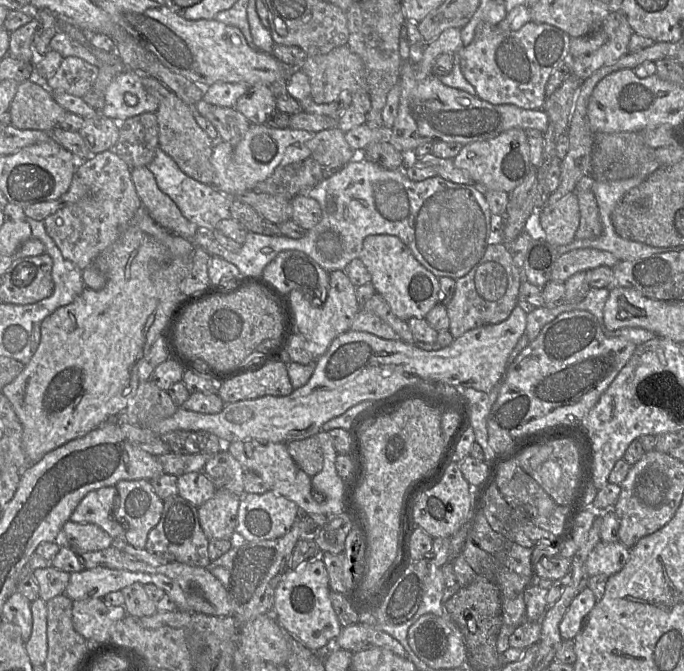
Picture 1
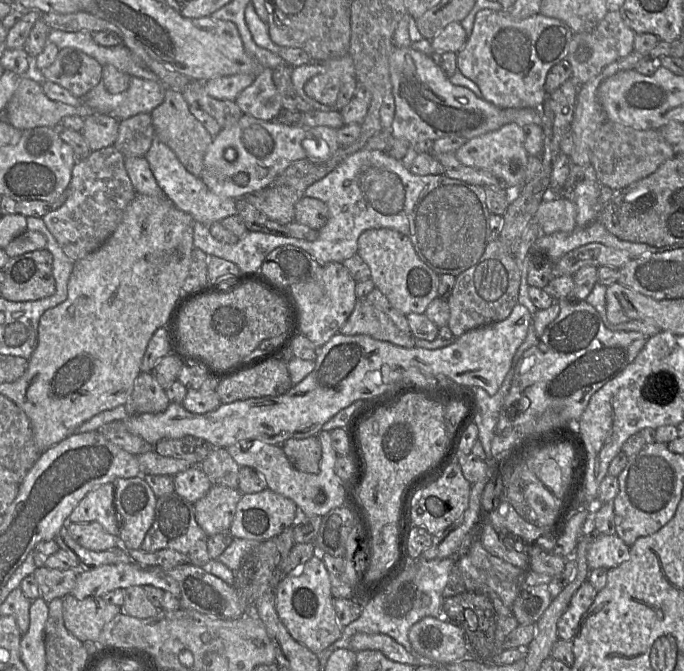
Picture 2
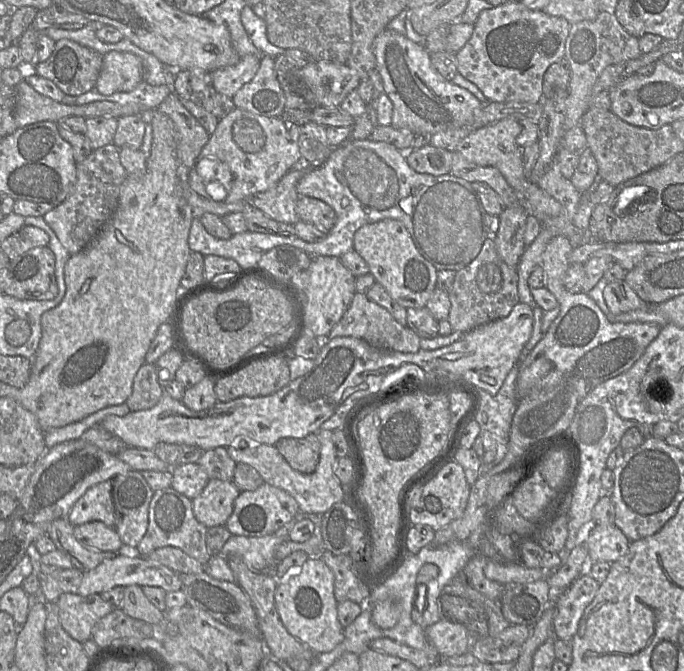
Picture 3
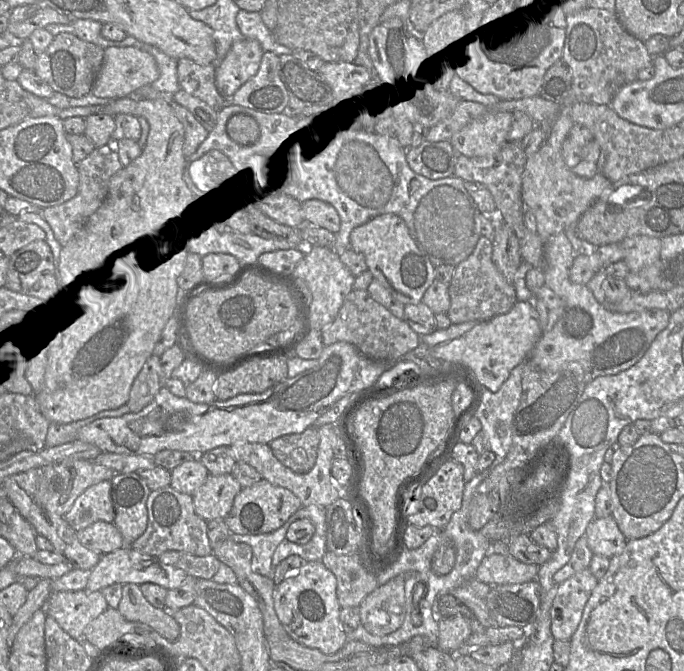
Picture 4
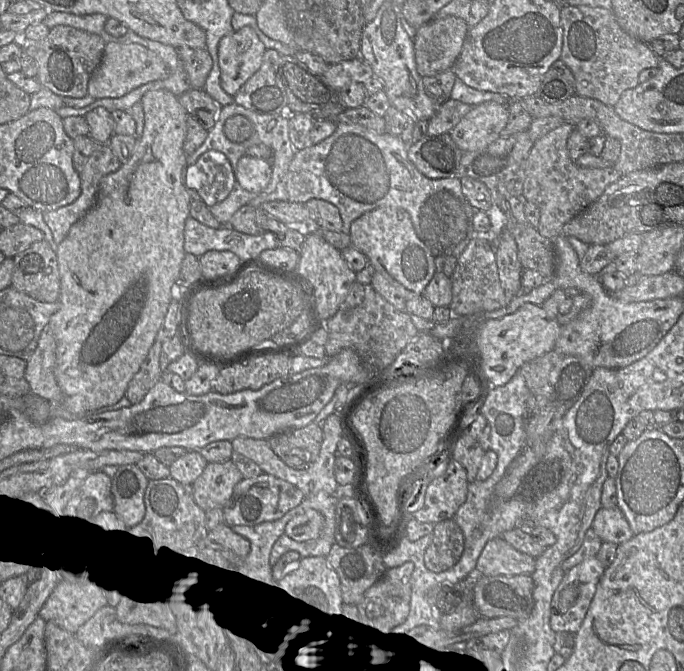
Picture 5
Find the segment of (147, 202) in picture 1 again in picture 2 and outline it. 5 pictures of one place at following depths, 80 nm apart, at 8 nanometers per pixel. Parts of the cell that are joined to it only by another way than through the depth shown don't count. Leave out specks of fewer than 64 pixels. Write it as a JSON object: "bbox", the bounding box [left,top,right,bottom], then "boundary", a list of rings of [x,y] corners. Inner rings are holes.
{"bbox":[125,157,168,199],"boundary":[[[125,157],[125,169],[137,194],[159,199],[168,199],[150,169],[144,157]]]}

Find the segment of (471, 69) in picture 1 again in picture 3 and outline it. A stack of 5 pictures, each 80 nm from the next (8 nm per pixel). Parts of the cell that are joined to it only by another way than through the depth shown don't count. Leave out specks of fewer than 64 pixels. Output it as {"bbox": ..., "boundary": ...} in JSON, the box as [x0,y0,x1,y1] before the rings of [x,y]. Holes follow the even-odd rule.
{"bbox":[456,1,570,103],"boundary":[[[521,1],[482,10],[470,39],[456,53],[457,71],[474,83],[488,102],[538,103],[543,99],[546,70],[565,57],[570,25],[563,17],[528,9]]]}

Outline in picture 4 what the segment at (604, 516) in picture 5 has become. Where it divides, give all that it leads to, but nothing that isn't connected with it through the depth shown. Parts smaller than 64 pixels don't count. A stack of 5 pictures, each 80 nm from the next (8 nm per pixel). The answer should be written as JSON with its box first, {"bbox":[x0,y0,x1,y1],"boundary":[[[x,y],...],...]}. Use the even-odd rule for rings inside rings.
{"bbox":[585,516,627,558],"boundary":[[[612,516],[594,518],[587,526],[585,536],[593,554],[611,558],[623,552],[627,540]]]}

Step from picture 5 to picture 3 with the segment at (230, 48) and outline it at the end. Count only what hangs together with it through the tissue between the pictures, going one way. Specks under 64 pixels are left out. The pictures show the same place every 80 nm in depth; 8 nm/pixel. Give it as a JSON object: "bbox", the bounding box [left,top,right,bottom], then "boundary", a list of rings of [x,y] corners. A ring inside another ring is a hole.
{"bbox":[210,54,261,98],"boundary":[[[248,54],[239,59],[235,65],[226,66],[210,72],[215,90],[229,98],[253,79],[260,67],[261,59]]]}

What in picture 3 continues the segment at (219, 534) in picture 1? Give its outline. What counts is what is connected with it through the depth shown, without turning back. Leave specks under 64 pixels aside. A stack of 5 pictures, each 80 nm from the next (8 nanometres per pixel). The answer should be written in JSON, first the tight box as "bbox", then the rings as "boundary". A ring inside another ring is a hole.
{"bbox":[192,479,240,529],"boundary":[[[210,479],[203,491],[192,500],[195,518],[207,529],[225,526],[240,493],[233,481]]]}

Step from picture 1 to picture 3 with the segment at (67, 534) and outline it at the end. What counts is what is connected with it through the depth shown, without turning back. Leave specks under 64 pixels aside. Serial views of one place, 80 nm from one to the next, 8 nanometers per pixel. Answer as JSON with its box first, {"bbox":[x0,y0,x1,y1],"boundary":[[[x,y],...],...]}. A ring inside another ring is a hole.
{"bbox":[74,521,127,553],"boundary":[[[100,521],[74,526],[74,536],[83,546],[97,551],[120,553],[127,551],[115,530]]]}

